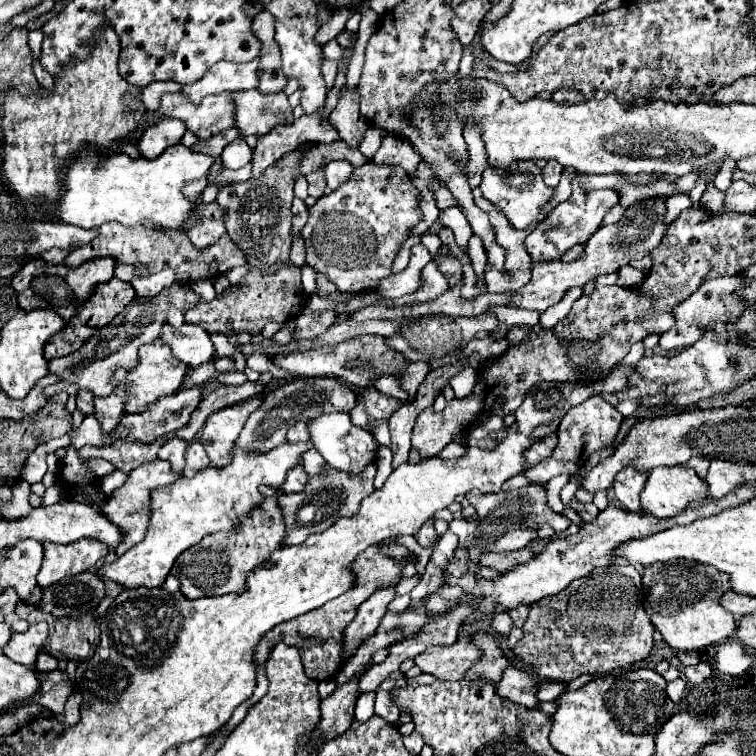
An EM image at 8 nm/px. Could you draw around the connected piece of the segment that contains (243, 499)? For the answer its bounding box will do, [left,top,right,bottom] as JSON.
[98,440,314,588]

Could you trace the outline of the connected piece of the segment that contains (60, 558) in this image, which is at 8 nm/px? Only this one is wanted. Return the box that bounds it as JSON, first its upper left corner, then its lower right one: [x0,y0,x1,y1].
[38,538,108,588]

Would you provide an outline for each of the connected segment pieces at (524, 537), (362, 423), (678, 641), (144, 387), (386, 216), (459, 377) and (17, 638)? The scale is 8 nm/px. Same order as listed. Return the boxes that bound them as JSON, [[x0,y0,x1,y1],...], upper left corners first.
[[442,484,570,592],[350,388,402,432],[642,560,734,650],[116,342,190,412],[302,162,422,294],[450,366,478,400],[4,622,48,666]]

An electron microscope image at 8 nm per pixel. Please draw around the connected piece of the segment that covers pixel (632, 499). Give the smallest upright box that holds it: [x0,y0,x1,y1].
[614,468,648,512]

